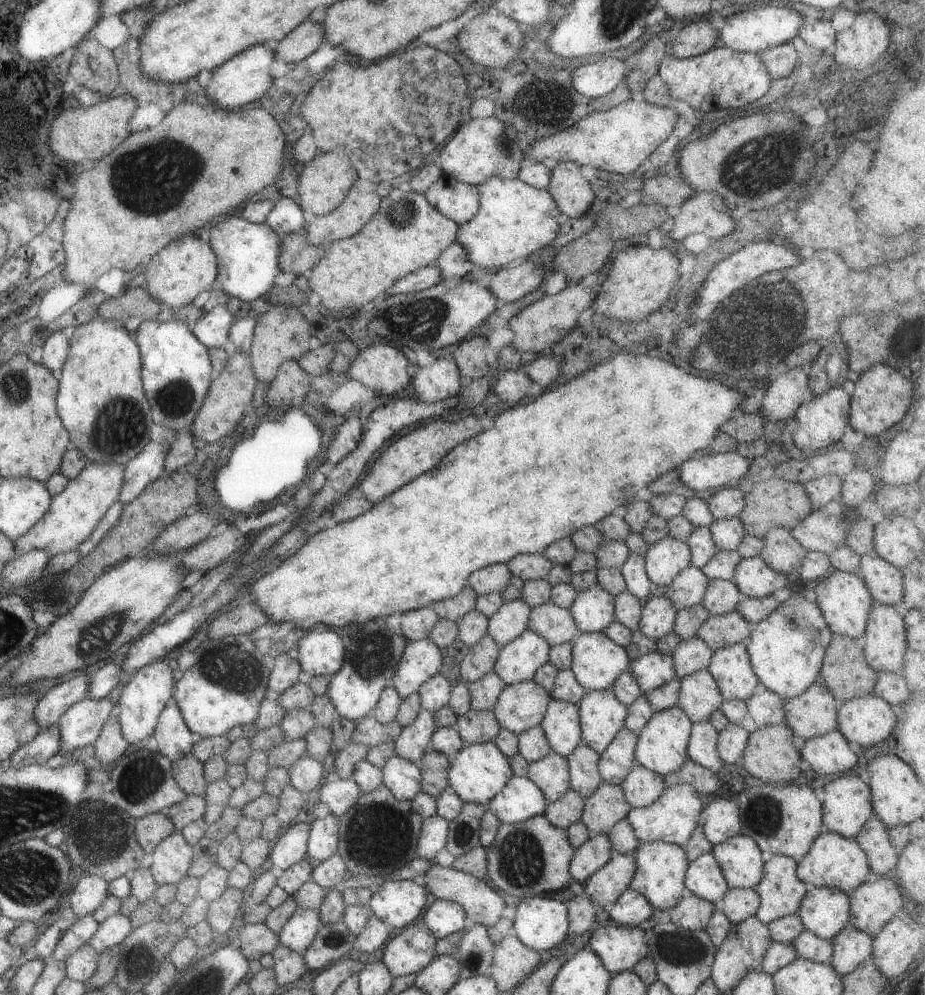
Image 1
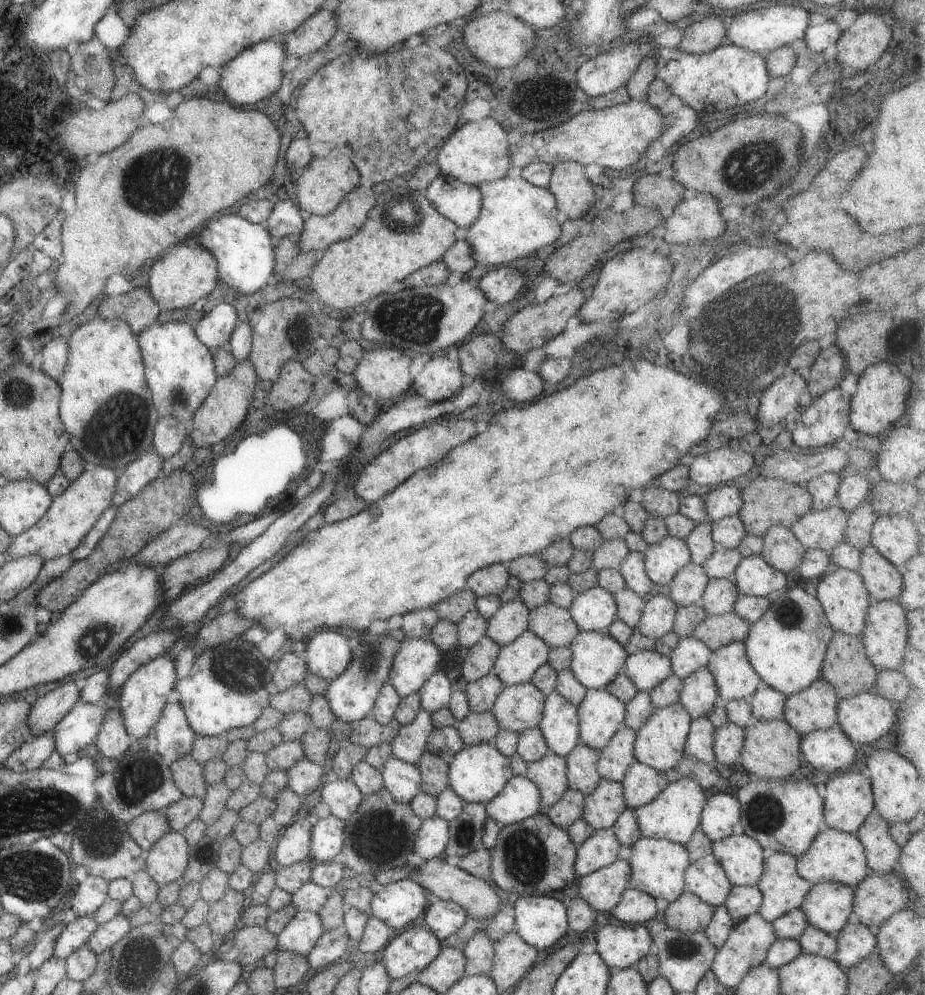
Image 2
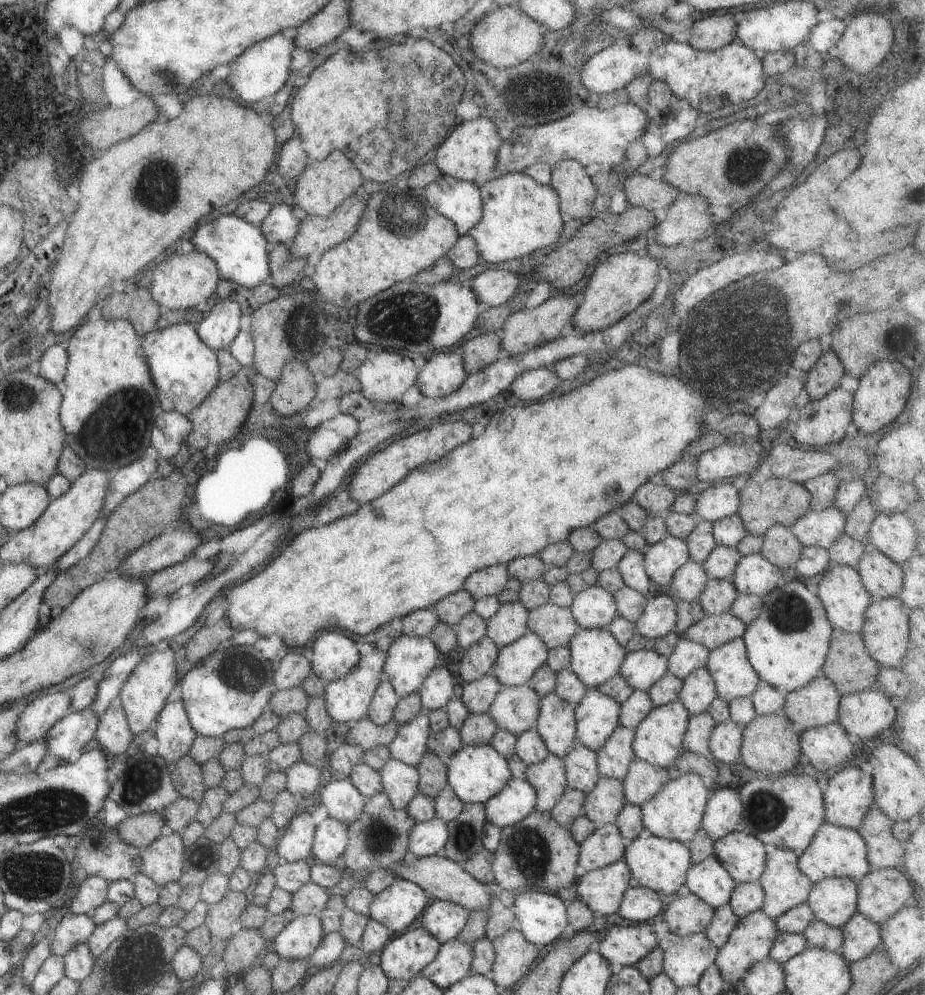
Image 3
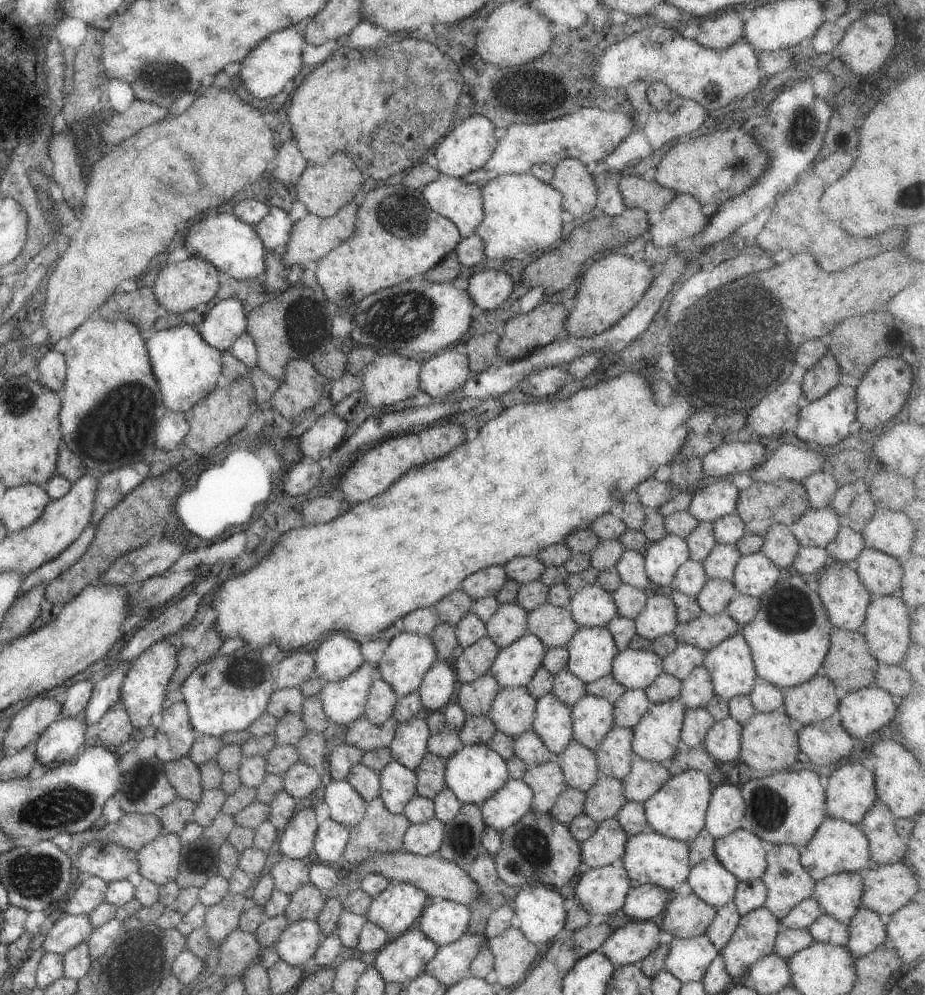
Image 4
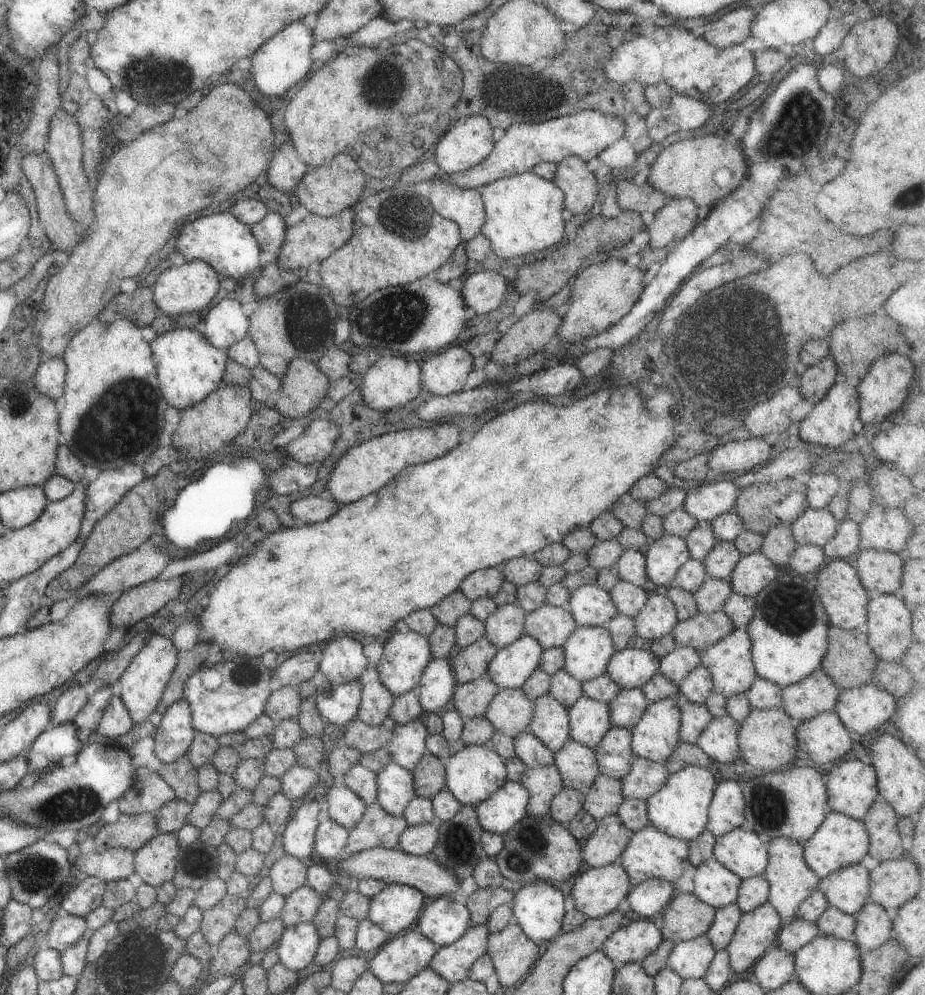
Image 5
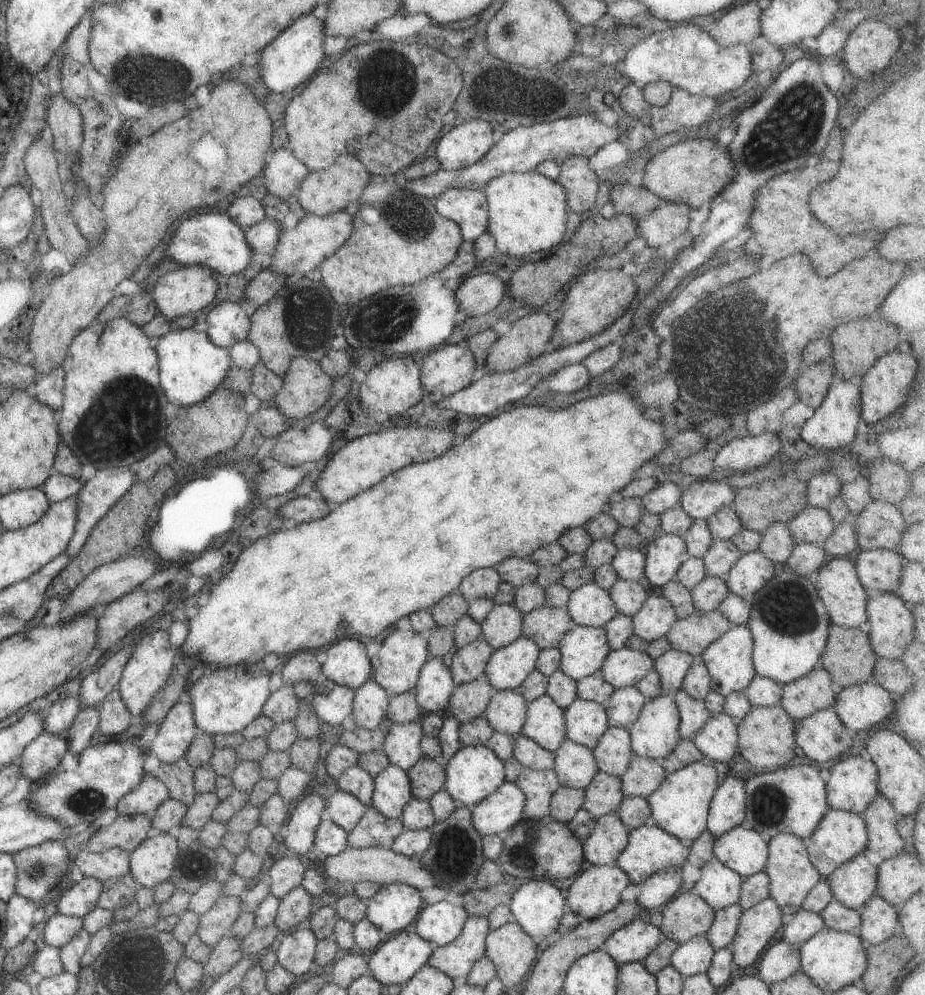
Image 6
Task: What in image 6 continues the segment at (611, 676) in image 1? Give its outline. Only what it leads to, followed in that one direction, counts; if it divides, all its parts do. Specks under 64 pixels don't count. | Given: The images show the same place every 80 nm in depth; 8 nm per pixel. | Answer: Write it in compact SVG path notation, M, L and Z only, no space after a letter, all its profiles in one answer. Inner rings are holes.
M573 625L556 647L560 660L558 670L573 681L594 674L609 654L602 627Z

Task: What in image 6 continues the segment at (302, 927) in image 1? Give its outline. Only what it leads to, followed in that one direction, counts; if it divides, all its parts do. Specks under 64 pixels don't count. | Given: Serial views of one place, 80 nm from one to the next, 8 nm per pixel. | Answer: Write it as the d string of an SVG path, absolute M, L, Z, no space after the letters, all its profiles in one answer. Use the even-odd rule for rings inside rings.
M293 928L280 935L274 945L276 965L285 968L295 977L303 976L314 961L317 938L309 928Z

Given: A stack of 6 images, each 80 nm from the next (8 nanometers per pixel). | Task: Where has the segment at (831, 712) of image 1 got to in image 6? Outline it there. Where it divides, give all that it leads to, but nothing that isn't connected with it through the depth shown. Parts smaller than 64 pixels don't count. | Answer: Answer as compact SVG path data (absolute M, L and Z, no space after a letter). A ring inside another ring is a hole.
M819 666L787 684L781 685L778 706L793 721L803 720L819 710L832 707L841 688Z

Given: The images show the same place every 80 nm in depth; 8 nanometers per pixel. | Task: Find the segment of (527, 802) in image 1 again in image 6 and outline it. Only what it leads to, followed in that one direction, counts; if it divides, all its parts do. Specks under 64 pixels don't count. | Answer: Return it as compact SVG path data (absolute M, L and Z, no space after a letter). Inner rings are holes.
M504 781L497 790L470 808L471 824L480 836L502 835L521 820L526 803L515 782Z

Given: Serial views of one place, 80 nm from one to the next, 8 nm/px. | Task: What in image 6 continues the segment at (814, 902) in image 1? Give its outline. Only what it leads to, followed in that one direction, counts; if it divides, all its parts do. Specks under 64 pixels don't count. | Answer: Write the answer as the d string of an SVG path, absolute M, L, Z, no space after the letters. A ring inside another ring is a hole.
M863 853L855 854L849 861L837 866L825 877L831 898L845 908L858 910L875 891L875 868Z

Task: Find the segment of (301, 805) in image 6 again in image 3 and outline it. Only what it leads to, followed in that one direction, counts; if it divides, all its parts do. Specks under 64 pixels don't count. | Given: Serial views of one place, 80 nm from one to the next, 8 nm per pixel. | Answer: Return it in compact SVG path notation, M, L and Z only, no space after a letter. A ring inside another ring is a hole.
M310 811L301 812L293 817L281 831L274 846L278 858L287 862L310 861L315 827Z

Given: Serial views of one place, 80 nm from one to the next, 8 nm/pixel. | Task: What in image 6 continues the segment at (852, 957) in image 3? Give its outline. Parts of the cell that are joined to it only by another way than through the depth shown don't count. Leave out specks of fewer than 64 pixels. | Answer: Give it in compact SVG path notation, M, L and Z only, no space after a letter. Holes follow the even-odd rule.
M872 896L857 912L861 916L861 923L855 934L863 942L865 949L890 938L899 929L897 910L883 902L883 898Z

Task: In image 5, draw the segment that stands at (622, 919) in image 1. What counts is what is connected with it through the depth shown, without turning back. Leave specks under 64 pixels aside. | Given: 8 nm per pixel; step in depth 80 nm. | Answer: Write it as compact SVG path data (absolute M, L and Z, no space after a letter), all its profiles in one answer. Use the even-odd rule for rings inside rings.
M652 878L630 887L626 894L629 908L643 918L656 918L676 893L673 883Z

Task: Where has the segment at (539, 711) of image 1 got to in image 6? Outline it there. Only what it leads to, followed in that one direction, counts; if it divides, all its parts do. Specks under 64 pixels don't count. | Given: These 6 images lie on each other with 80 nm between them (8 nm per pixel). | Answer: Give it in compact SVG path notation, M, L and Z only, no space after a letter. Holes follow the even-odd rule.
M515 689L495 690L481 716L493 731L515 736L525 722L525 710L527 702Z

